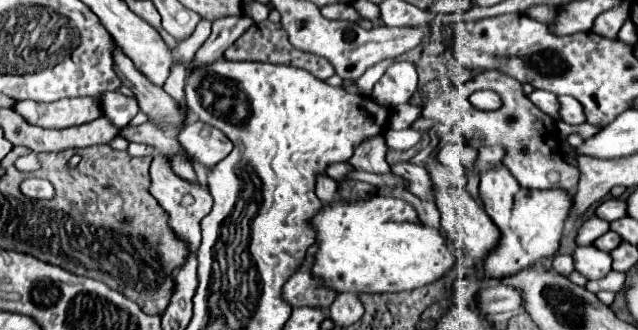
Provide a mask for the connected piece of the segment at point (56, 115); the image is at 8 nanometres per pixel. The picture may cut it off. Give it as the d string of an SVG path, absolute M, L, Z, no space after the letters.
M62 98L50 104L24 100L16 104L16 112L20 112L30 124L42 128L68 128L92 122L102 116L100 98Z

